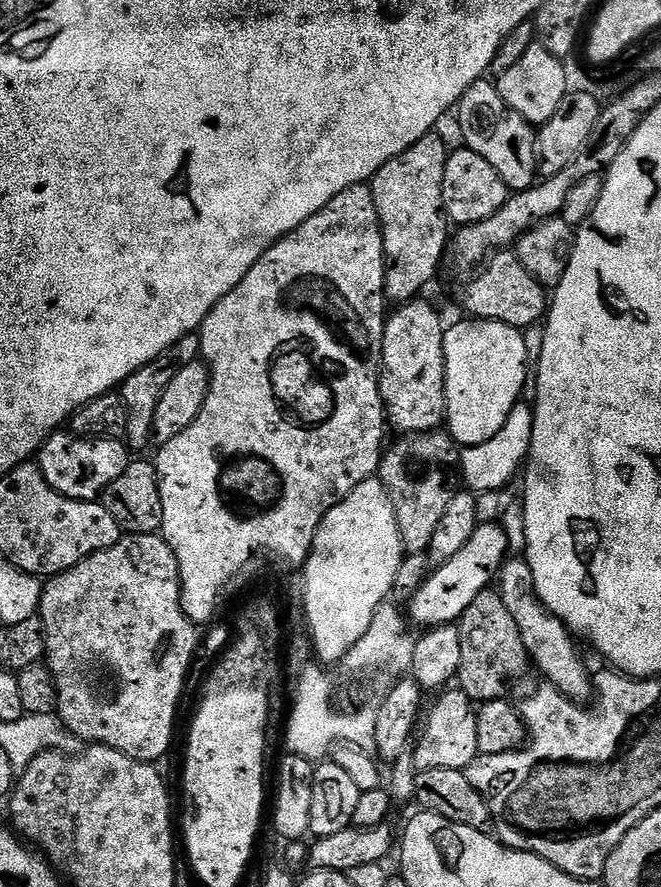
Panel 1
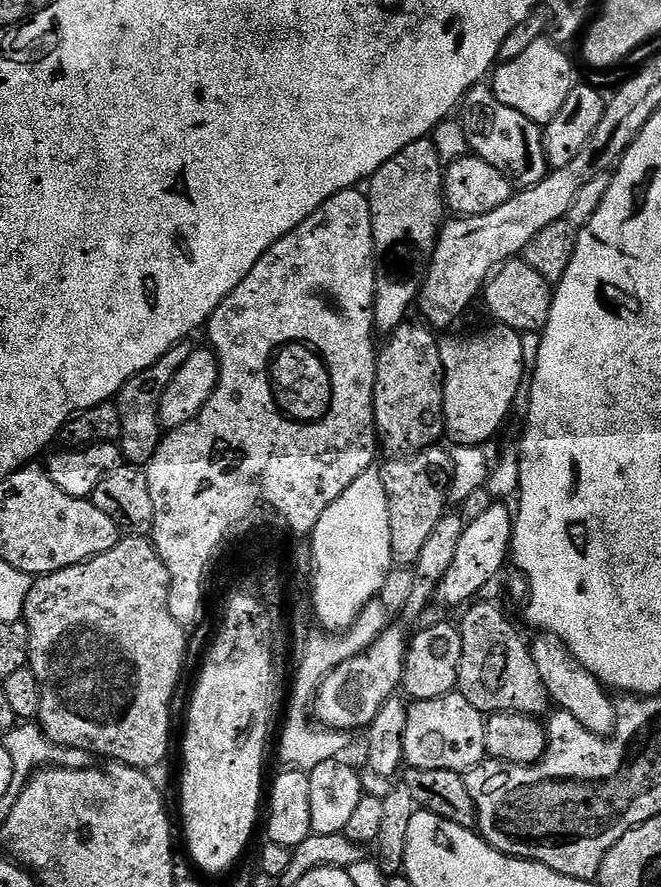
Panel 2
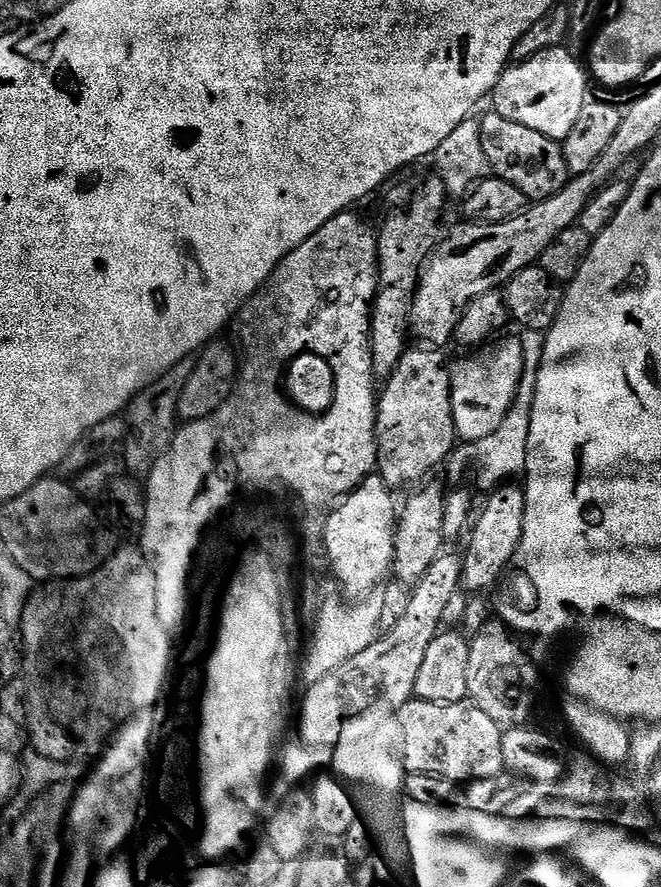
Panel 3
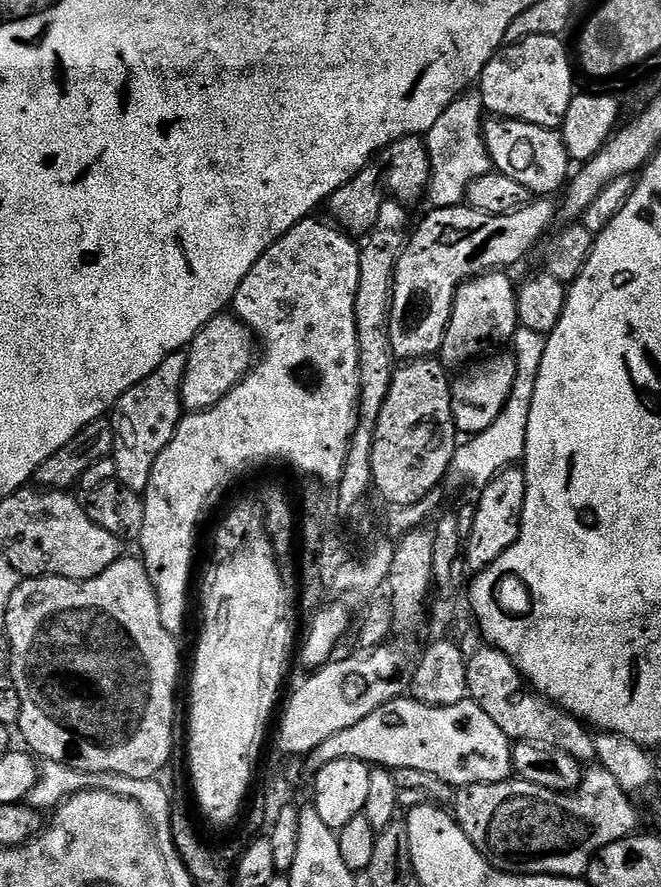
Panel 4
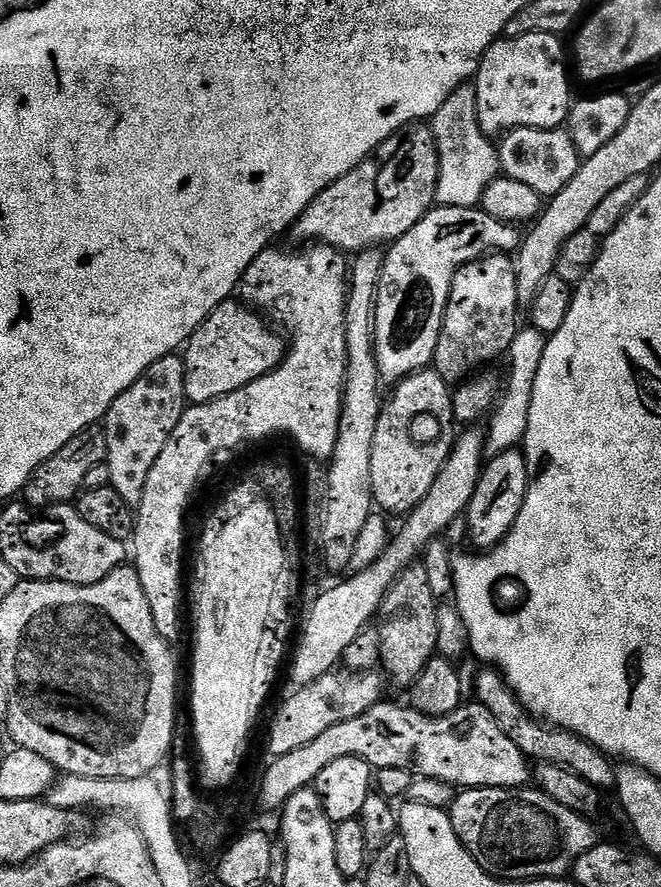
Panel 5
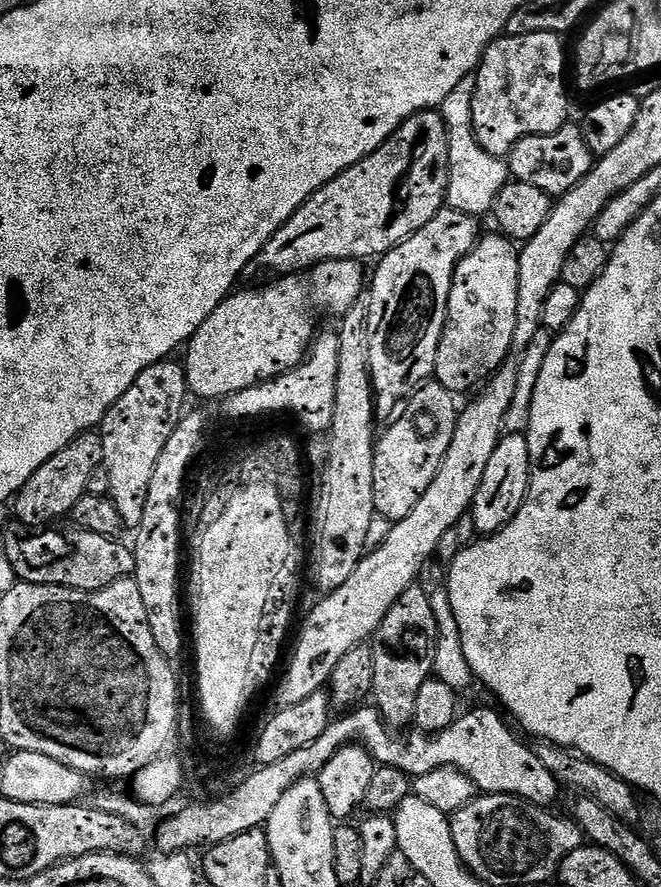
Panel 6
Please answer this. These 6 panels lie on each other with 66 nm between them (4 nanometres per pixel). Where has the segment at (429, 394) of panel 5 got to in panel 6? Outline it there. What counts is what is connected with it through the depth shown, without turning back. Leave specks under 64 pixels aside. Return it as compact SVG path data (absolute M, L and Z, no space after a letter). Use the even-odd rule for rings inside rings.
M431 380L412 394L403 409L404 417L379 435L374 456L374 504L376 512L392 523L414 510L438 474L457 428L460 412L454 400L452 392Z

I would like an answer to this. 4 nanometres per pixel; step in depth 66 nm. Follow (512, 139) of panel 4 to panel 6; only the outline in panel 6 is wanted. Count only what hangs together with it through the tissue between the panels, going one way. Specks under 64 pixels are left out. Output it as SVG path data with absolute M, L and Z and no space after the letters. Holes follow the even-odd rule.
M569 122L554 134L521 137L507 157L511 179L538 186L538 190L553 198L565 196L573 186L582 182L592 168L594 155L583 131L574 124Z

